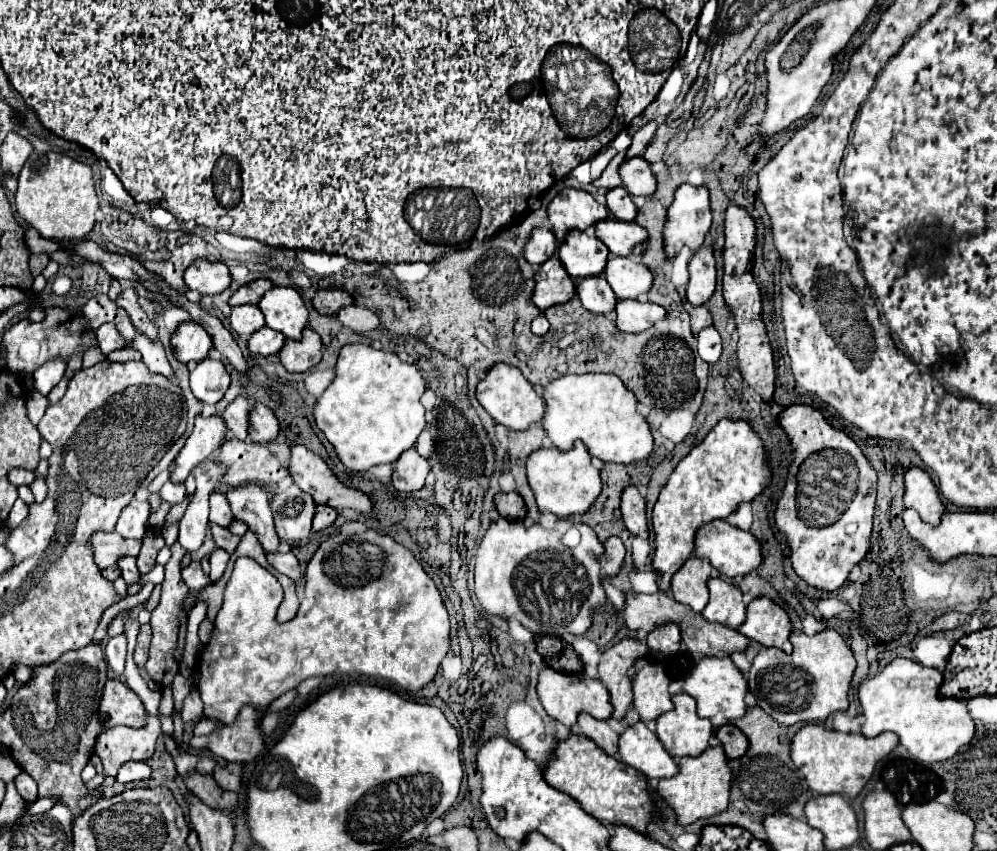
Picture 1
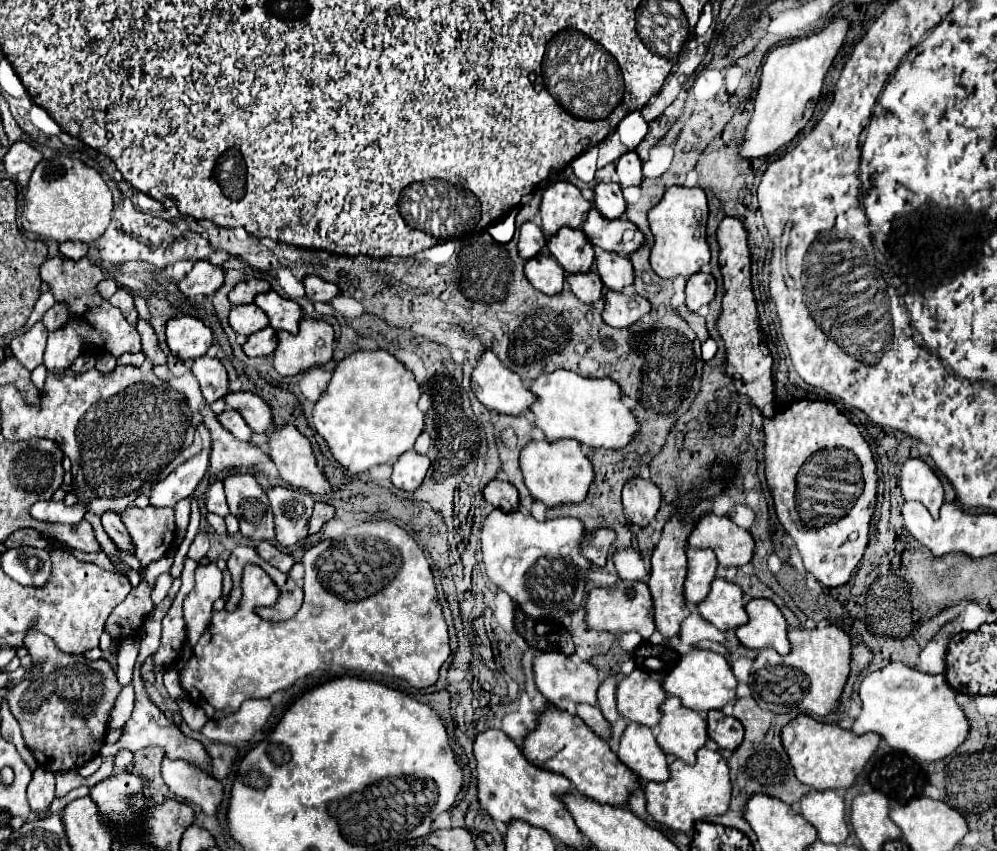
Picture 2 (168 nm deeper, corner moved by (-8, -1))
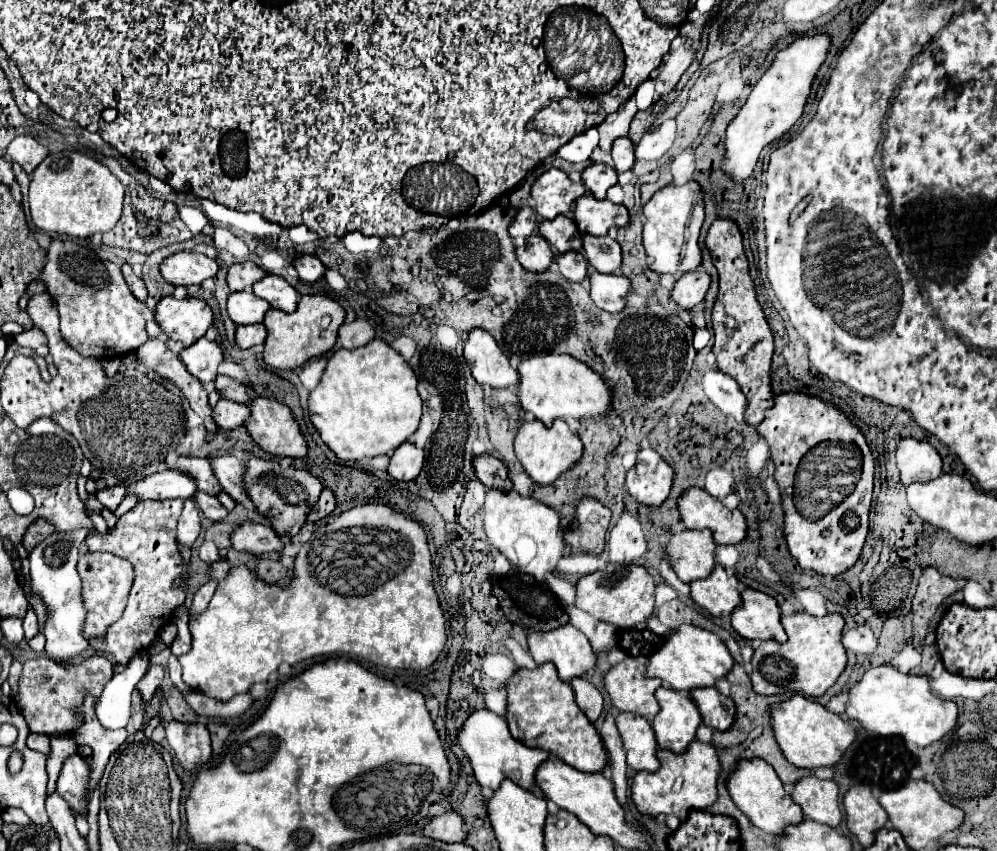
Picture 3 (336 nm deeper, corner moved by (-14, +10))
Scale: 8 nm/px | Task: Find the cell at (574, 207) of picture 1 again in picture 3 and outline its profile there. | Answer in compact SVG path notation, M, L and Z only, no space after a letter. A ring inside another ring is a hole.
M560 168L546 170L532 186L536 212L542 220L552 220L558 214L568 214L576 200L584 196L584 192L584 184L570 180L570 176Z

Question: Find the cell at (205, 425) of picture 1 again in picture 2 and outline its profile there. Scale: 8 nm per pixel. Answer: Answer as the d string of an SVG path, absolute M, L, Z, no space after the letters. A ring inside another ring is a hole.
M202 449L196 457L182 463L166 479L156 483L150 491L150 505L174 507L180 499L190 497L208 469L208 457L210 449Z

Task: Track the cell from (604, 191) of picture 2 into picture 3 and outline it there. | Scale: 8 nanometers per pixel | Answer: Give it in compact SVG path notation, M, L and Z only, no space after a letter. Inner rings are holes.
M592 164L588 166L584 172L582 172L582 180L584 180L584 186L598 198L598 200L604 200L606 198L606 192L610 186L618 184L618 174L612 166L608 164Z

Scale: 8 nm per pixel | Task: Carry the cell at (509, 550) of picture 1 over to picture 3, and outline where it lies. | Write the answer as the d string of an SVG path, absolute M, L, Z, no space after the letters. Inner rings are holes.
M488 490L484 502L484 530L488 542L508 558L514 570L528 572L538 582L546 582L546 576L556 570L558 560L568 548L560 524L560 512L534 498L524 498L514 490Z

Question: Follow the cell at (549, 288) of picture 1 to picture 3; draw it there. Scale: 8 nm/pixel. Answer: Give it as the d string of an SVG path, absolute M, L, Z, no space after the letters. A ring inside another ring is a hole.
M538 232L524 240L524 244L518 244L516 256L518 262L530 272L546 272L554 262L554 252L550 244Z

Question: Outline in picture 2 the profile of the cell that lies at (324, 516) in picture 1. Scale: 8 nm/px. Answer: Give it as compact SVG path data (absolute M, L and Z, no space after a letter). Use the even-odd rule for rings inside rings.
M316 503L314 505L314 515L310 517L310 533L314 535L314 533L318 533L320 531L320 527L326 523L326 521L330 521L334 517L334 507L332 505L328 505L328 503Z

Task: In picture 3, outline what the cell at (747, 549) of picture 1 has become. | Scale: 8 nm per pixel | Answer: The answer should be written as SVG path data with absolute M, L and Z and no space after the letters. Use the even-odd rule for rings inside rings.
M688 488L678 500L682 522L690 530L712 530L716 544L740 544L748 536L748 524L742 512L728 510L718 498L702 488Z

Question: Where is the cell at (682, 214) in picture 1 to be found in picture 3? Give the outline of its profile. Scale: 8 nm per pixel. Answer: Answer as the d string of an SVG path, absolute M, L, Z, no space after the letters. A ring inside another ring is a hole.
M698 182L682 186L668 184L660 188L644 208L644 248L650 256L650 268L658 274L686 274L702 264L702 248L698 244L700 228L704 222L704 196Z

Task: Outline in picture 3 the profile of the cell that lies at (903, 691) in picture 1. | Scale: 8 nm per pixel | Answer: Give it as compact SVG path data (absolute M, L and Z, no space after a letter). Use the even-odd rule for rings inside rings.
M894 666L870 668L856 686L850 688L846 716L862 728L882 736L900 736L916 746L930 746L946 736L958 722L958 706L952 700L942 700L932 692L928 676L902 674Z

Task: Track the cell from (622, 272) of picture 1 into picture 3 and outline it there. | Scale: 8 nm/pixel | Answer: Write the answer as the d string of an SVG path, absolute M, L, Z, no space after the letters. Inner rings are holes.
M584 234L582 254L586 256L588 264L602 274L612 274L622 266L622 248L610 236L596 238L596 236Z

